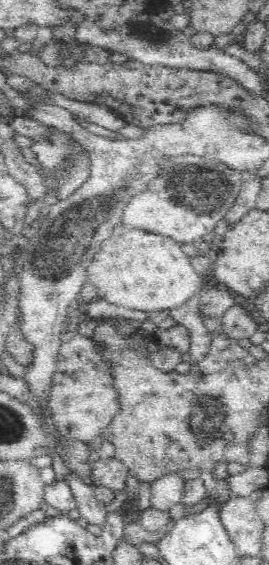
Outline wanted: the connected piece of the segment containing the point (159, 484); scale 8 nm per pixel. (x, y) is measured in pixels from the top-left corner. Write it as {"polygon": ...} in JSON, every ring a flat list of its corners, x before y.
{"polygon":[[169,473,158,478,150,486,151,506,157,509,171,509,182,502,186,482,180,473]]}

